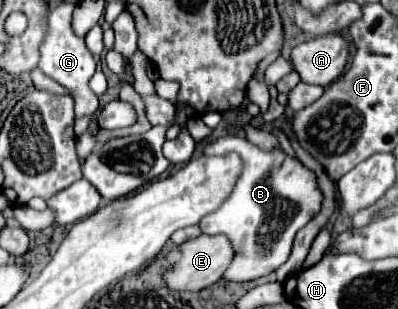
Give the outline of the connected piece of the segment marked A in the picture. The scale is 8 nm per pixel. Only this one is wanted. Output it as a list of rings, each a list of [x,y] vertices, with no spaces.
[[[323,35],[297,45],[291,51],[293,69],[301,81],[327,87],[339,79],[347,67],[349,41],[341,35]]]

